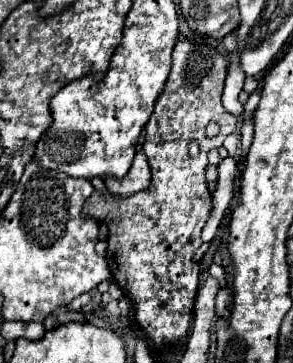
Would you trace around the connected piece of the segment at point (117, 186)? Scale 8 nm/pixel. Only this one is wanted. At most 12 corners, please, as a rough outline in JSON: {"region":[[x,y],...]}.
{"region":[[135,154],[123,180],[105,180],[115,196],[133,196],[151,184],[147,156]]}

